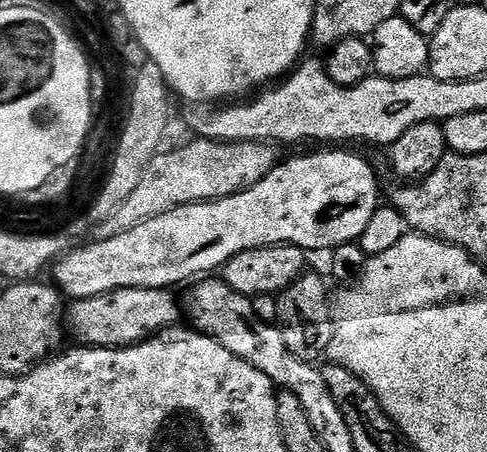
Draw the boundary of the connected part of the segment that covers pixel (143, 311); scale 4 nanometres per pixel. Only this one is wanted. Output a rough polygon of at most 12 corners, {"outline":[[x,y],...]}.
{"outline":[[168,288],[72,301],[80,343],[126,348],[182,323]]}

